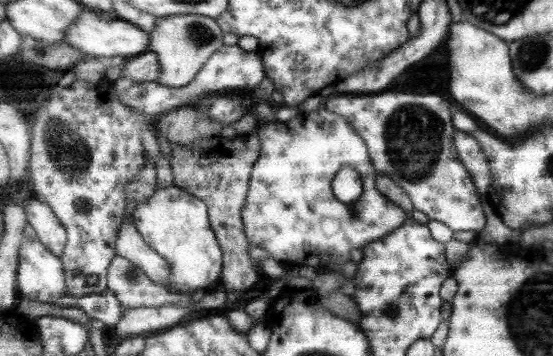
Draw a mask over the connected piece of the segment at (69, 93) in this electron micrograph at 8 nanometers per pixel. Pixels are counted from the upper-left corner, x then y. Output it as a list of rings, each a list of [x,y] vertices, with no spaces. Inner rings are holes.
[[[107,77],[101,78],[98,82],[75,80],[68,87],[59,88],[59,91],[54,94],[52,93],[43,102],[43,105],[38,111],[35,121],[33,121],[33,143],[32,155],[29,159],[29,173],[31,173],[33,178],[34,197],[37,200],[48,202],[53,213],[56,213],[56,216],[64,224],[65,229],[68,230],[67,247],[64,249],[63,256],[60,258],[61,262],[64,263],[64,270],[67,274],[68,295],[83,297],[103,293],[108,289],[108,269],[111,268],[112,260],[116,257],[116,239],[121,223],[124,220],[125,205],[128,202],[128,198],[125,197],[125,186],[131,184],[133,177],[138,177],[148,161],[145,147],[143,147],[143,141],[141,141],[141,132],[145,128],[157,132],[155,129],[157,117],[141,115],[122,102],[117,97],[114,82],[111,79],[107,79]]]

